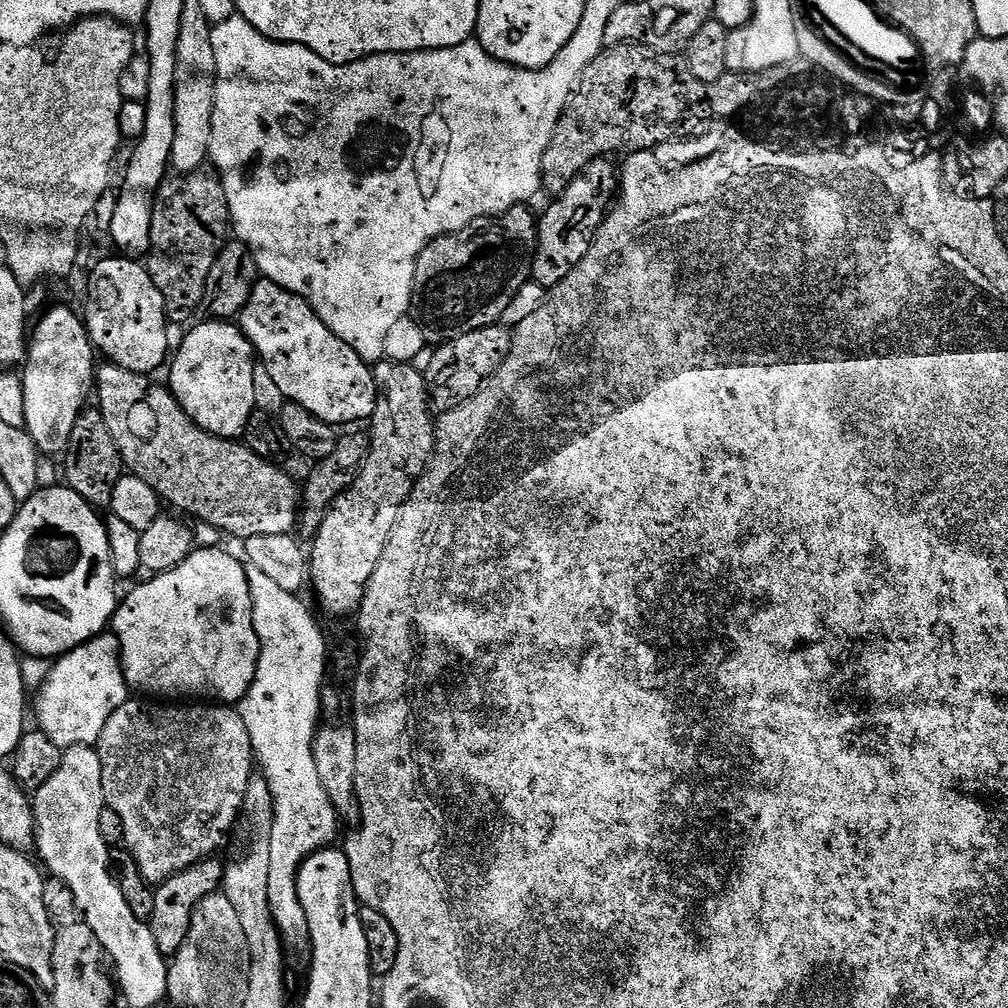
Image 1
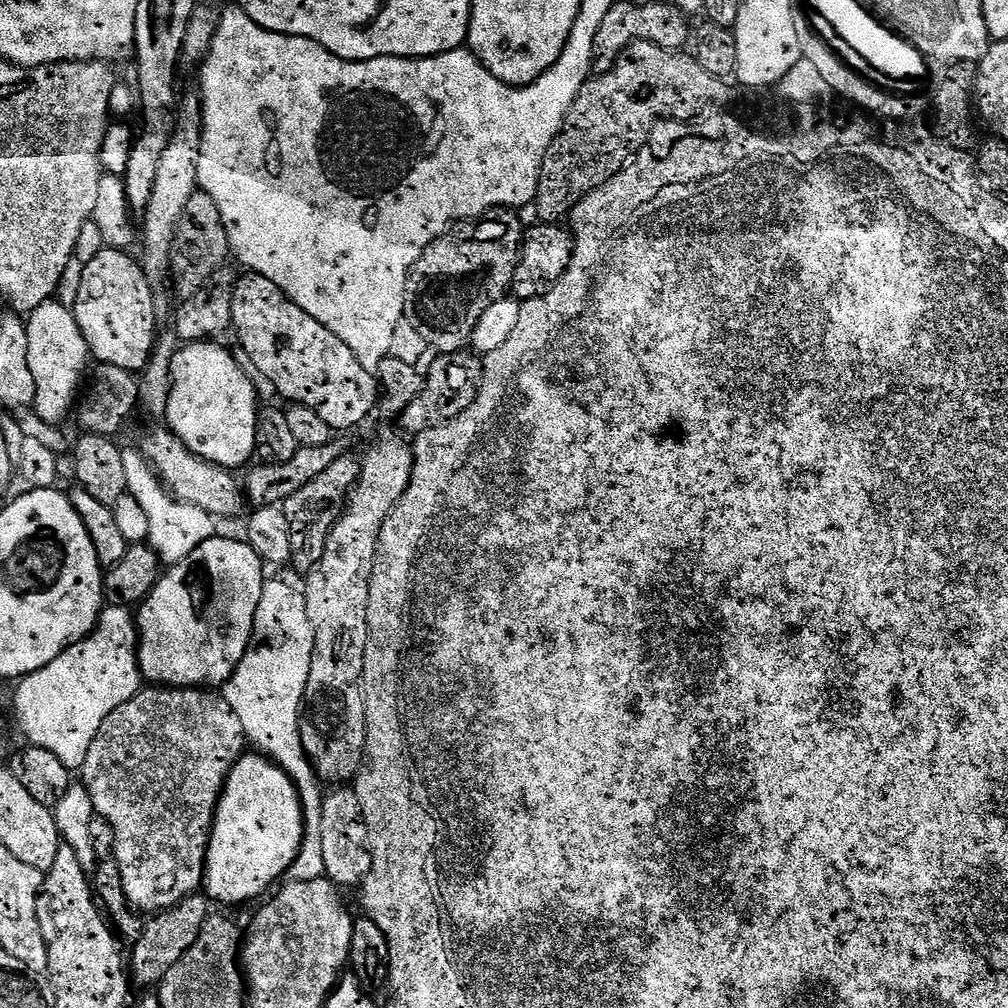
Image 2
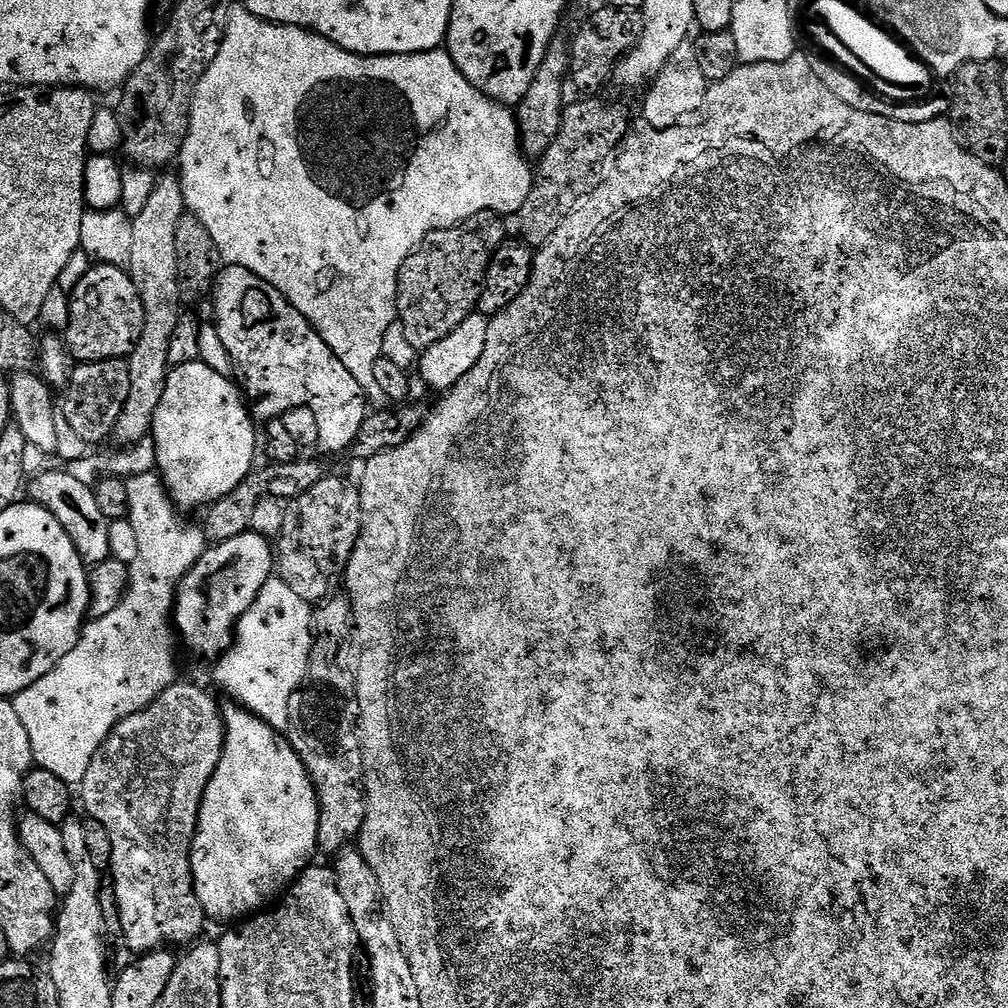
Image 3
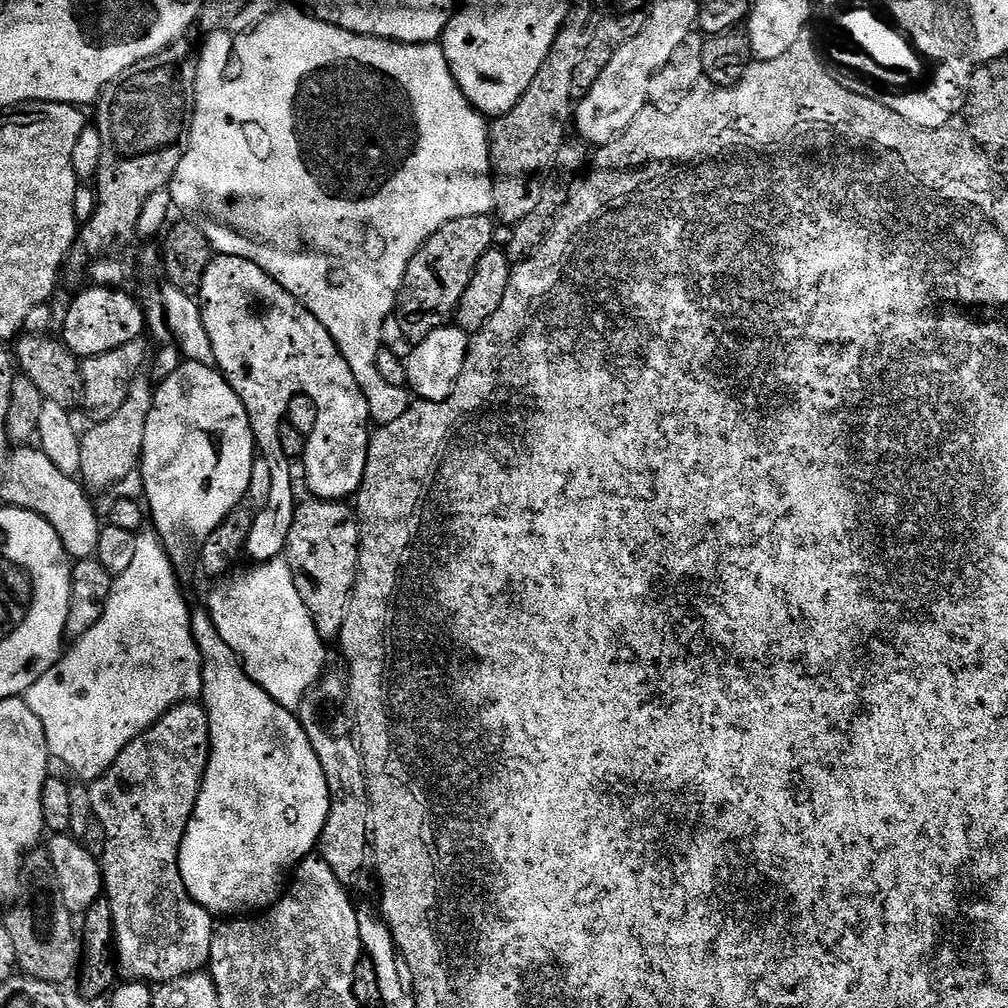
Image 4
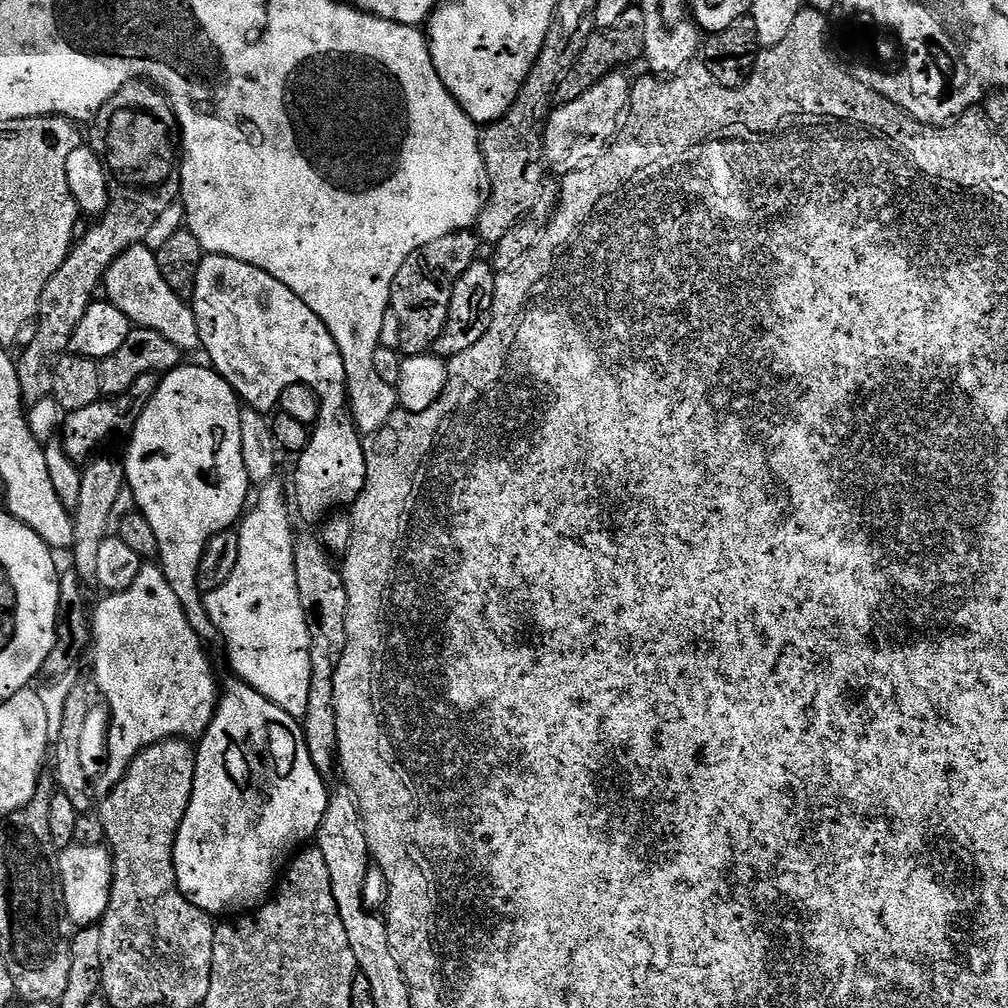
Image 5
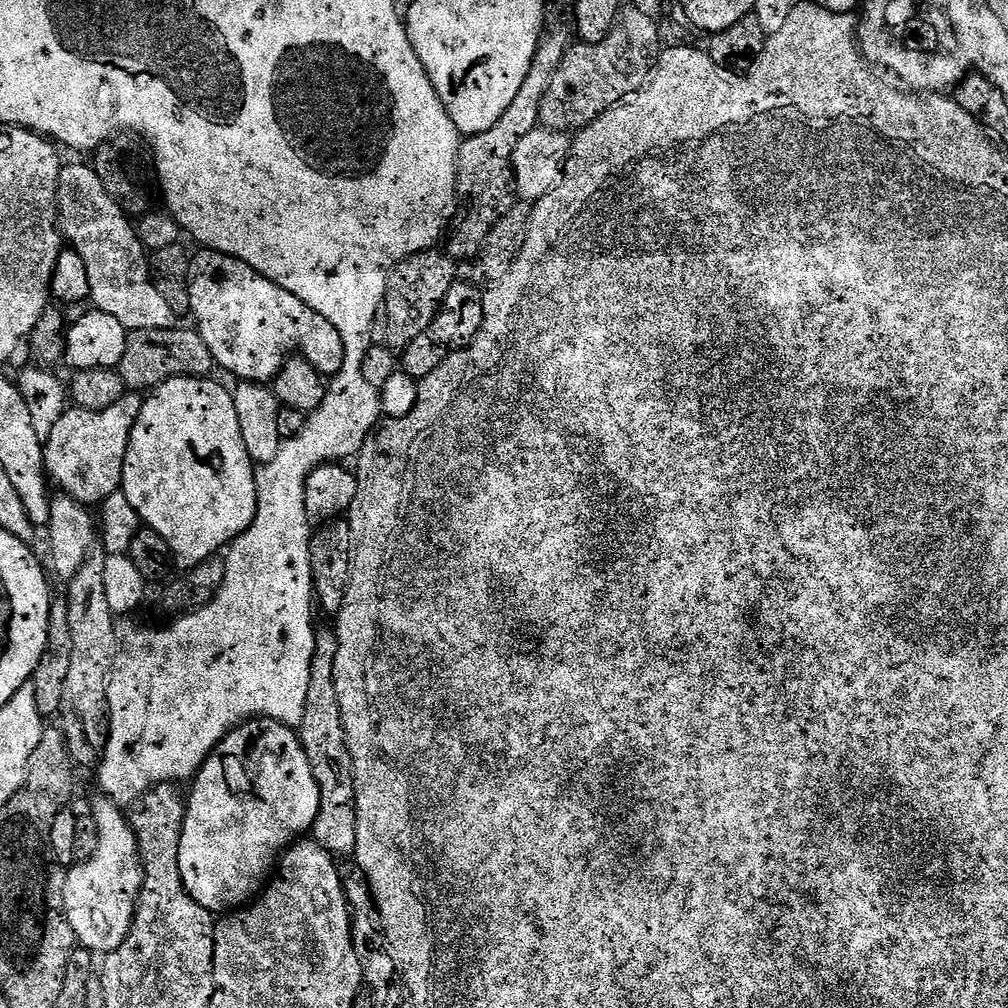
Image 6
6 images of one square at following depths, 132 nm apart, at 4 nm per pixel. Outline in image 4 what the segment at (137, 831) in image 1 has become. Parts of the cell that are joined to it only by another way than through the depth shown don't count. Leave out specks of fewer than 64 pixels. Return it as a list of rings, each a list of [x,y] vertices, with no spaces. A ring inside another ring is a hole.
[[[185,702],[175,704],[158,722],[154,722],[134,742],[114,758],[114,766],[102,774],[102,778],[91,781],[89,787],[90,802],[92,803],[93,817],[102,822],[102,830],[106,830],[106,850],[102,857],[102,871],[104,873],[104,891],[103,895],[107,897],[110,904],[110,910],[113,911],[113,934],[114,939],[114,957],[118,965],[118,972],[125,981],[138,980],[149,986],[159,986],[169,984],[172,980],[177,980],[183,976],[189,976],[195,972],[204,972],[209,967],[212,955],[210,946],[212,945],[212,934],[214,931],[213,913],[206,911],[198,902],[192,900],[192,896],[186,890],[182,882],[180,873],[180,847],[182,838],[186,834],[188,824],[193,820],[192,815],[198,802],[200,793],[200,783],[204,780],[204,771],[208,765],[208,747],[210,746],[210,730],[208,729],[208,715],[204,709],[203,703]]]

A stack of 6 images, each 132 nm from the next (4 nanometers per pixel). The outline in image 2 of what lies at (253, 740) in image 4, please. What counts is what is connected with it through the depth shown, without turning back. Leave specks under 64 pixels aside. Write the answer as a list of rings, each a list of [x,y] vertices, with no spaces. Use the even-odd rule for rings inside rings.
[[[255,755],[241,756],[228,771],[216,803],[202,879],[203,891],[212,902],[244,904],[247,900],[259,901],[259,896],[275,880],[283,881],[291,873],[294,858],[298,858],[304,845],[304,808],[294,782],[279,764],[263,755]]]

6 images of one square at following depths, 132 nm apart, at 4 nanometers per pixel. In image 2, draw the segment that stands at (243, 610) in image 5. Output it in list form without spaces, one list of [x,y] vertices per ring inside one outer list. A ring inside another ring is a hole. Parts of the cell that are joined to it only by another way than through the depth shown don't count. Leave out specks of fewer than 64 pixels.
[[[269,579],[262,590],[262,598],[258,602],[256,611],[256,623],[252,626],[252,642],[248,652],[237,666],[236,673],[223,685],[222,695],[224,701],[234,710],[238,716],[238,722],[242,722],[242,730],[249,741],[257,744],[259,751],[267,759],[280,765],[280,768],[294,782],[296,791],[300,794],[300,805],[304,808],[304,845],[300,848],[298,858],[294,858],[290,873],[292,880],[318,880],[324,876],[324,863],[322,862],[322,830],[320,819],[322,818],[322,802],[324,796],[320,787],[313,764],[306,757],[303,744],[300,741],[300,718],[307,680],[310,678],[310,666],[312,665],[313,651],[310,647],[312,639],[312,627],[308,622],[306,606],[303,595],[296,592],[288,584],[280,580]]]

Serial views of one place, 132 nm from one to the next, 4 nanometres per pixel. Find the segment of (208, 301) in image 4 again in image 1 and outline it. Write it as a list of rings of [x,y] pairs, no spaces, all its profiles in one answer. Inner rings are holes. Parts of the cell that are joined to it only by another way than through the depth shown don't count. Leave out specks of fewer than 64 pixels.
[[[263,278],[257,280],[254,290],[250,294],[250,302],[241,310],[238,326],[244,332],[244,337],[252,344],[252,351],[258,357],[259,363],[270,370],[274,382],[281,388],[285,401],[302,406],[310,410],[327,424],[341,426],[352,424],[355,420],[371,421],[376,409],[376,377],[373,369],[336,332],[331,332],[321,322],[318,314],[301,296],[287,292],[282,286]],[[220,546],[217,548],[197,547],[181,564],[174,566],[174,570],[161,576],[155,576],[153,580],[137,583],[137,588],[125,600],[123,597],[119,601],[116,614],[110,621],[110,628],[120,643],[120,666],[124,671],[124,681],[128,683],[128,687],[133,693],[147,694],[152,698],[203,698],[208,702],[236,706],[250,690],[260,657],[260,639],[254,630],[248,568],[243,563],[240,565],[230,553],[223,552],[223,550],[224,548]]]

